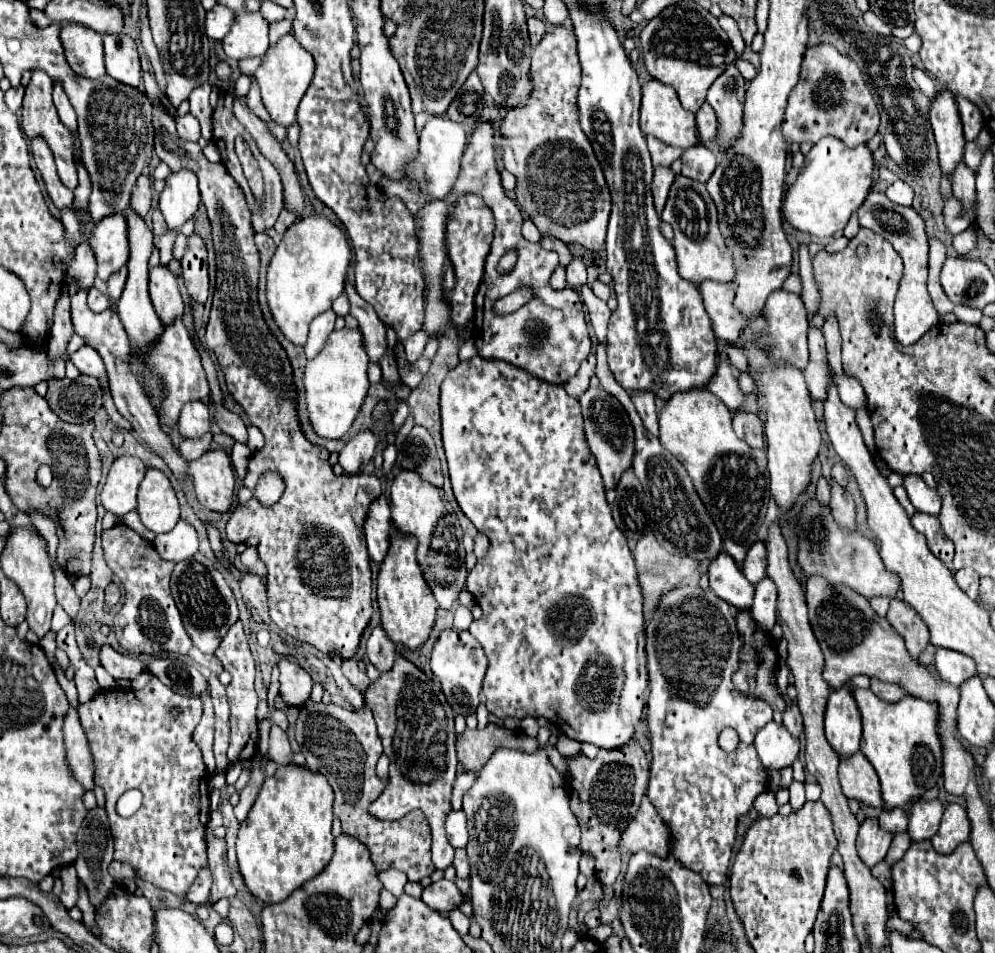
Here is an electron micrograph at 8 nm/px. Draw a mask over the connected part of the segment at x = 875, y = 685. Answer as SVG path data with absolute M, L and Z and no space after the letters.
M877 678L870 679L870 689L883 701L899 701L907 695L907 691L899 683L888 683Z

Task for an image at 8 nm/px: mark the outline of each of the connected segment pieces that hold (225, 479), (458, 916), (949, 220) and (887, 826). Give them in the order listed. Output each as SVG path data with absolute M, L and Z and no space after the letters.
M209 449L189 463L189 475L199 503L205 509L225 513L235 499L235 475L223 449Z
M453 909L453 911L449 913L449 919L451 919L451 923L453 923L453 927L455 927L457 933L469 933L471 919L469 919L467 915L463 915L459 909Z
M949 199L945 203L943 217L945 217L945 227L947 227L947 233L949 235L957 235L957 233L969 229L969 217L963 215L961 205L955 199Z
M891 809L891 811L883 811L879 815L879 827L889 833L907 831L907 823L909 823L909 817L903 809Z

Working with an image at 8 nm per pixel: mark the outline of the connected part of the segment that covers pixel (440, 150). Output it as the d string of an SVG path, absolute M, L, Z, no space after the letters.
M433 117L425 123L423 133L419 135L419 159L417 163L409 163L409 175L405 183L391 183L391 179L381 177L377 183L379 189L387 197L399 197L409 211L419 211L421 203L425 199L445 199L445 195L451 191L457 175L459 175L459 161L465 151L467 143L467 133L463 125L453 123L451 119L445 117Z

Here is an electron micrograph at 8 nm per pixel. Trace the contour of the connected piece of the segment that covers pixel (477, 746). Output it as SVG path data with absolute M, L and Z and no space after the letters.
M489 723L485 729L465 729L457 737L457 759L463 771L479 773L489 757L501 749L511 747L525 753L535 753L539 749L539 741L525 735L523 731L513 731L507 727L499 727Z

